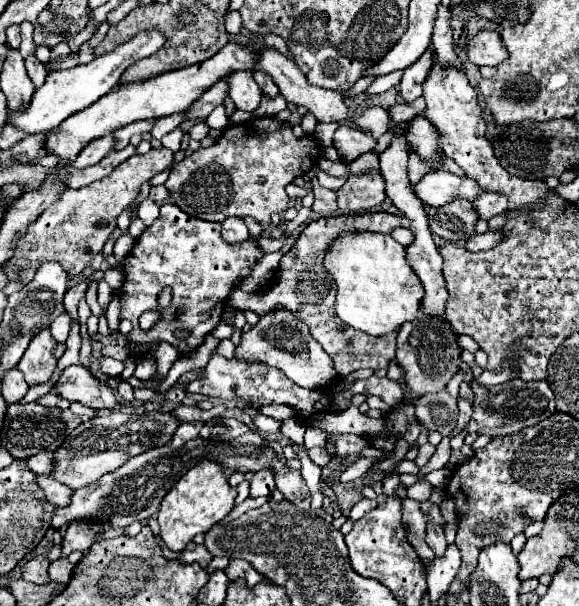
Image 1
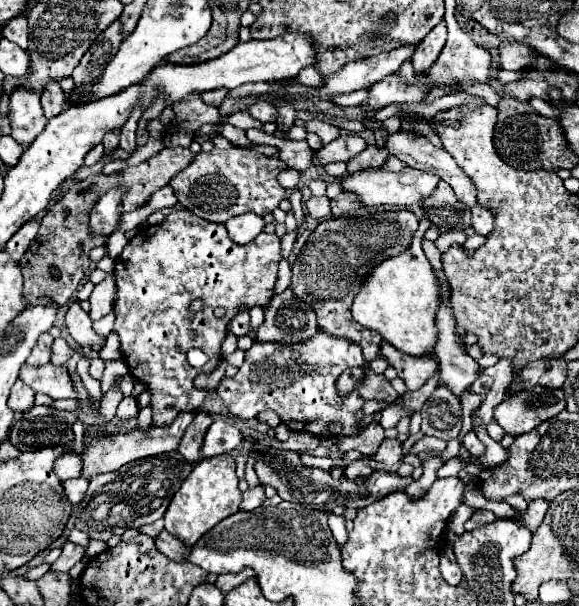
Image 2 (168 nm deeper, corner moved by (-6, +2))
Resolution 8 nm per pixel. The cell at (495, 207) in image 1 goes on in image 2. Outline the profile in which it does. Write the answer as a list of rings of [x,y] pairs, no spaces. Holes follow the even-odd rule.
[[[475,204],[473,208],[471,208],[471,214],[473,214],[473,228],[475,228],[475,232],[479,232],[479,234],[489,234],[491,232],[491,228],[493,228],[493,224],[495,224],[495,214],[493,212],[489,212],[485,206],[481,206],[481,204]]]

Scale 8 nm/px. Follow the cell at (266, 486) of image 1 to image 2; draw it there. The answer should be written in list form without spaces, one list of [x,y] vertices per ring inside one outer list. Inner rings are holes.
[[[255,486],[249,488],[247,492],[243,492],[243,502],[241,502],[241,510],[255,510],[263,504],[265,500],[265,488],[263,486]]]

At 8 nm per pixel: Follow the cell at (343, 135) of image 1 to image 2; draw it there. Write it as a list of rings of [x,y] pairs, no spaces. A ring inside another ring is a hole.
[[[341,134],[339,138],[335,138],[333,142],[329,142],[327,146],[323,146],[315,156],[313,156],[313,164],[325,166],[337,160],[351,160],[355,158],[359,152],[363,152],[367,148],[367,142],[359,136],[359,134]]]

